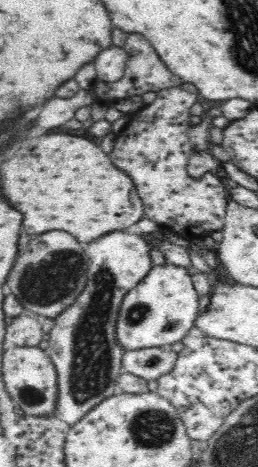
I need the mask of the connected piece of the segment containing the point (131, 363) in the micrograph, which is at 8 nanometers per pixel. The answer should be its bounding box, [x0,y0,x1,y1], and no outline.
[121,345,177,380]

